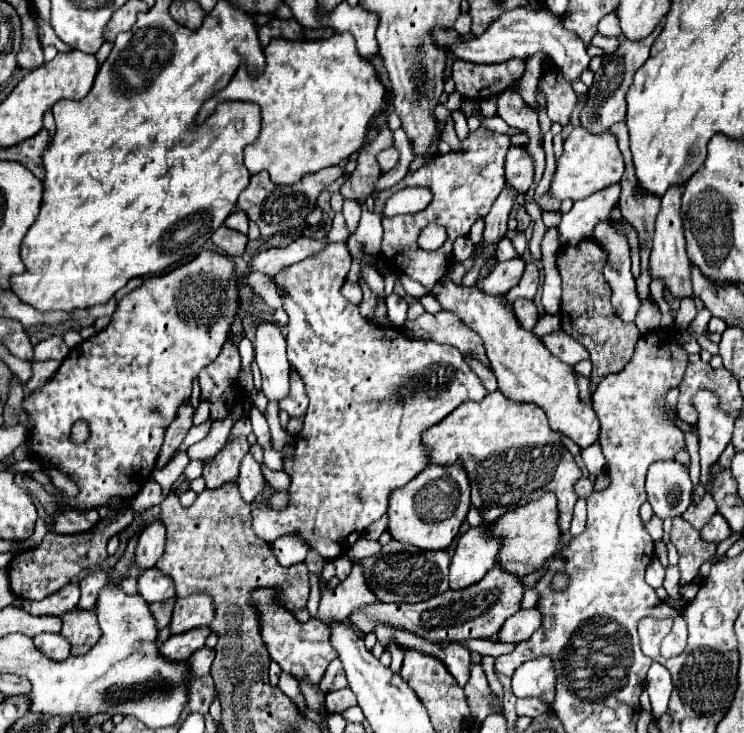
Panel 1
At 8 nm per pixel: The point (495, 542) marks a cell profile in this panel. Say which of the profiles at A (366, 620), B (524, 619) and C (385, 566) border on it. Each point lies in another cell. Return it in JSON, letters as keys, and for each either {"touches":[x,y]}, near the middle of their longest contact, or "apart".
{"A":{"touches":[477,581]},"B":"apart","C":{"touches":[449,570]}}

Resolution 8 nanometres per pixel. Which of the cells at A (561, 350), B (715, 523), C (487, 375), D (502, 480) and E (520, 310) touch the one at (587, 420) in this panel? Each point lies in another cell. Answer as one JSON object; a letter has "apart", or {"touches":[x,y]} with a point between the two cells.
{"A":{"touches":[554,355]},"B":"apart","C":{"touches":[496,378]},"D":{"touches":[534,403]},"E":{"touches":[518,319]}}

